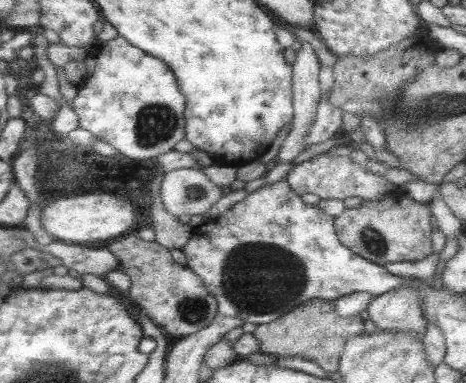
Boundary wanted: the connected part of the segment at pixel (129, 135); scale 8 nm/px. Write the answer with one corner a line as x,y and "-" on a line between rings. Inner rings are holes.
116,35
110,41
90,45
83,65
85,75
77,85
78,92
71,104
72,111
78,116
77,127
108,143
117,154
135,160
155,158
172,150
180,139
184,139
184,96
178,90
174,74
160,59
151,57

